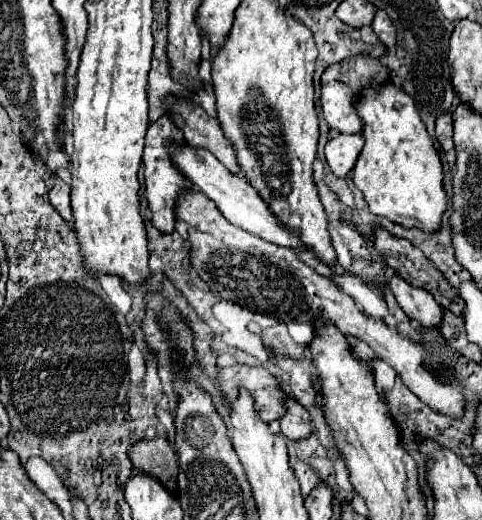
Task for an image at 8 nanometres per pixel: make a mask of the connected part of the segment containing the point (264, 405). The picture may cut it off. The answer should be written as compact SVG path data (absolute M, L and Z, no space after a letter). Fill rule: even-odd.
M235 365L227 369L219 369L219 385L229 399L229 403L237 397L239 387L247 387L249 393L255 397L257 409L261 417L269 423L275 419L281 419L287 411L287 391L283 389L281 381L273 377L263 367L247 367L247 365Z

